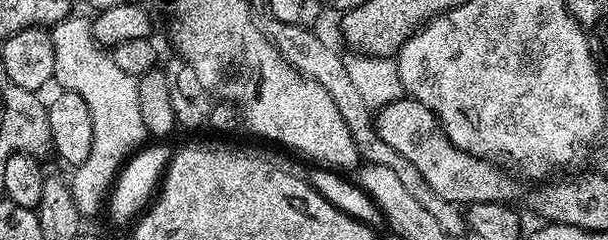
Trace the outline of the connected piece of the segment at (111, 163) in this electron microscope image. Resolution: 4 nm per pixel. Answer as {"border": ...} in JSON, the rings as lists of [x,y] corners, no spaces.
{"border":[[[68,16],[62,18],[55,26],[50,27],[49,33],[53,40],[53,56],[55,57],[55,77],[56,83],[60,82],[63,90],[72,90],[89,104],[89,116],[93,120],[93,148],[89,148],[89,160],[85,160],[74,171],[75,175],[70,175],[69,181],[73,192],[73,202],[77,204],[77,212],[80,219],[95,218],[104,209],[108,201],[109,191],[115,184],[115,180],[120,170],[126,165],[136,151],[148,141],[149,135],[145,124],[141,121],[141,96],[137,92],[139,80],[129,76],[129,72],[124,72],[122,68],[117,68],[117,64],[111,58],[110,53],[100,46],[95,40],[95,34],[91,31],[92,19],[75,18]]]}

